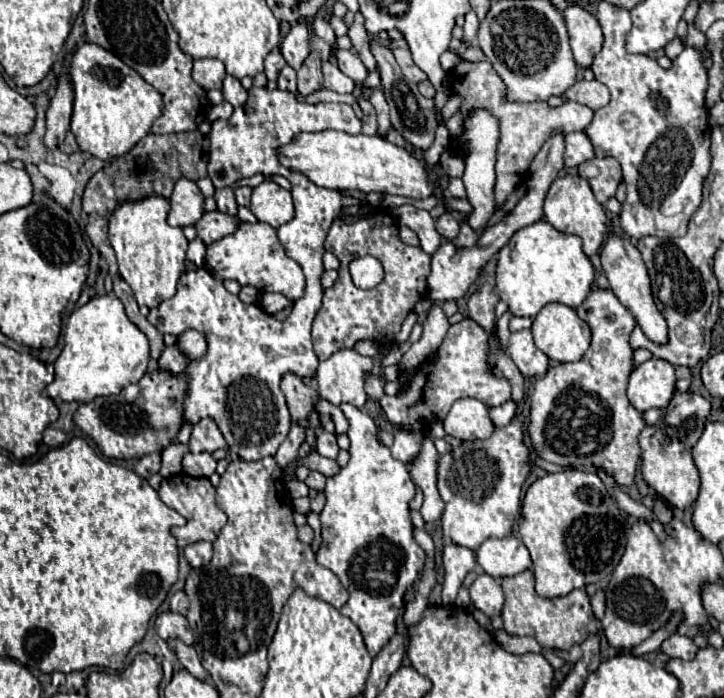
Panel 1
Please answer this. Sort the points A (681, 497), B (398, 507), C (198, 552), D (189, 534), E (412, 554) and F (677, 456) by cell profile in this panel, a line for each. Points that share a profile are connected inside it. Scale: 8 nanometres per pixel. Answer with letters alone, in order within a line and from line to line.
A F
B E
C
D

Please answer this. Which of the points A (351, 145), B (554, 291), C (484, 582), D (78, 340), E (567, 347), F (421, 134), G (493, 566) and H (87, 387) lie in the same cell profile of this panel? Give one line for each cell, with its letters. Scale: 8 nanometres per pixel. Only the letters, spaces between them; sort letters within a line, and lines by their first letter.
A
B
C
D H
E
F
G

